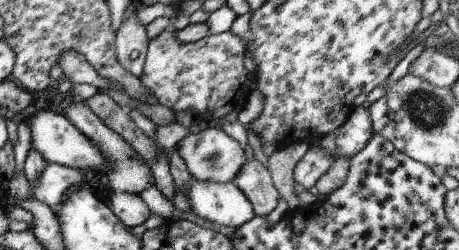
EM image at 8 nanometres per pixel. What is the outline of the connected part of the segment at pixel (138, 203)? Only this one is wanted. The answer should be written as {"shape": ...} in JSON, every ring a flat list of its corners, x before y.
{"shape":[[126,192,111,193,110,209,129,229,145,224,152,215,149,207,143,202,139,194]]}

